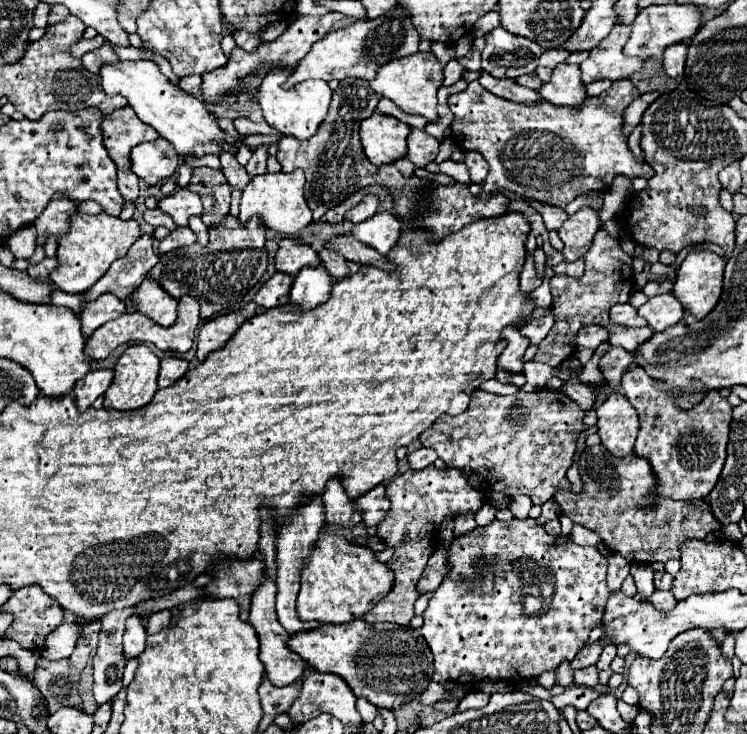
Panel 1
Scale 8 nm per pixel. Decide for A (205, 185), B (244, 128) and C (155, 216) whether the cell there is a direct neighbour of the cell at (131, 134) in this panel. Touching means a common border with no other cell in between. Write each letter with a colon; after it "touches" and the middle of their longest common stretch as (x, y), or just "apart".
A: apart
B: apart
C: apart

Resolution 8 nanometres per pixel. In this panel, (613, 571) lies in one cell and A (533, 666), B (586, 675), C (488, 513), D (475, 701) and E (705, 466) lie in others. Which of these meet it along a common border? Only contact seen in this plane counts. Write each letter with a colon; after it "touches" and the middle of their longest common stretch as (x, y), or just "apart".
A: touches (606, 576)
B: apart
C: apart
D: apart
E: apart

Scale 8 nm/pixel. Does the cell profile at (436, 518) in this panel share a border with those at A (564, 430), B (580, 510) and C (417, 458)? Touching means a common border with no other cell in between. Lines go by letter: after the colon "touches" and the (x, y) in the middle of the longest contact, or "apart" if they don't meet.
A: touches (476, 489)
B: apart
C: touches (421, 469)

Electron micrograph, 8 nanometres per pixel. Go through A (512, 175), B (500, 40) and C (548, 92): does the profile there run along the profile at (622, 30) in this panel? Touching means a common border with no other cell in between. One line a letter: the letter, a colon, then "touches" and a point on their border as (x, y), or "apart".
A: touches (620, 79)
B: apart
C: touches (580, 75)

